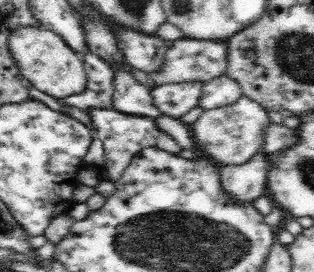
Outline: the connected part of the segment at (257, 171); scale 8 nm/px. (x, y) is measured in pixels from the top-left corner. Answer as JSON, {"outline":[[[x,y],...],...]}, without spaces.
{"outline":[[[259,152],[239,165],[220,167],[221,183],[231,196],[241,200],[254,200],[269,194],[269,171],[273,169],[273,156]]]}

